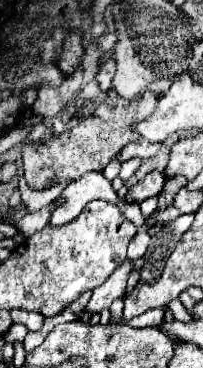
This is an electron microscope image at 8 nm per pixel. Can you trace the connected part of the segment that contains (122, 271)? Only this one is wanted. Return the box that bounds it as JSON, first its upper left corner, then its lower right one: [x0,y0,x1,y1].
[86,259,134,313]

